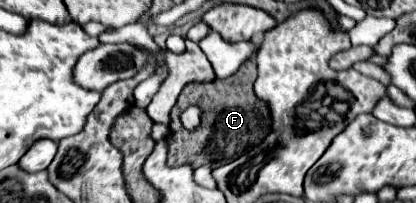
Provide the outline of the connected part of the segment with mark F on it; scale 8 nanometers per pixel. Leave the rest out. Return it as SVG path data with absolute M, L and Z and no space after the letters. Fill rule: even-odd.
M248 59L244 67L240 67L228 79L214 79L208 83L188 83L176 105L170 111L170 135L168 135L168 165L208 165L212 169L226 165L258 143L262 143L272 129L272 117L268 105L258 99L252 91L252 83L256 81L256 61ZM188 105L202 107L202 123L198 129L188 131L180 123L180 113Z

